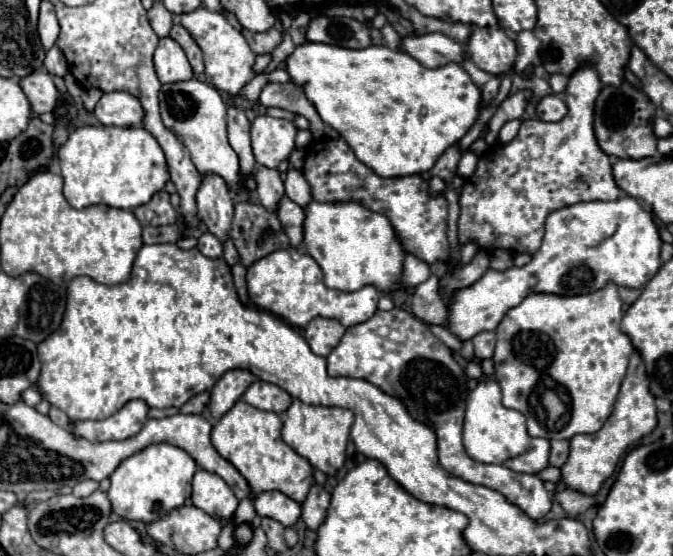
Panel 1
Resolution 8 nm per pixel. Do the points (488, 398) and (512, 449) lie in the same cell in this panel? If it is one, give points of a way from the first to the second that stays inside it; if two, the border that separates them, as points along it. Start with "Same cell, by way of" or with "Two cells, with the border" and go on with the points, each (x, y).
Same cell, by way of (490, 425), (512, 448)

